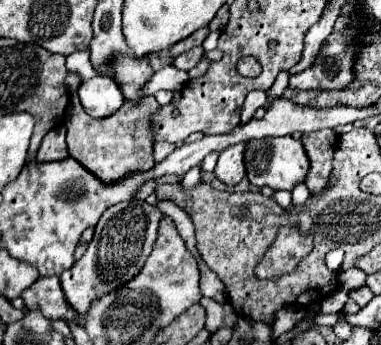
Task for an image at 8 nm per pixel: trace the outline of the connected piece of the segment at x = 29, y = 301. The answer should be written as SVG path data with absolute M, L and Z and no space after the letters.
M58 277L38 279L22 293L22 299L28 309L38 309L46 319L62 319L62 321L80 319L80 315L76 315L76 311L68 307Z

